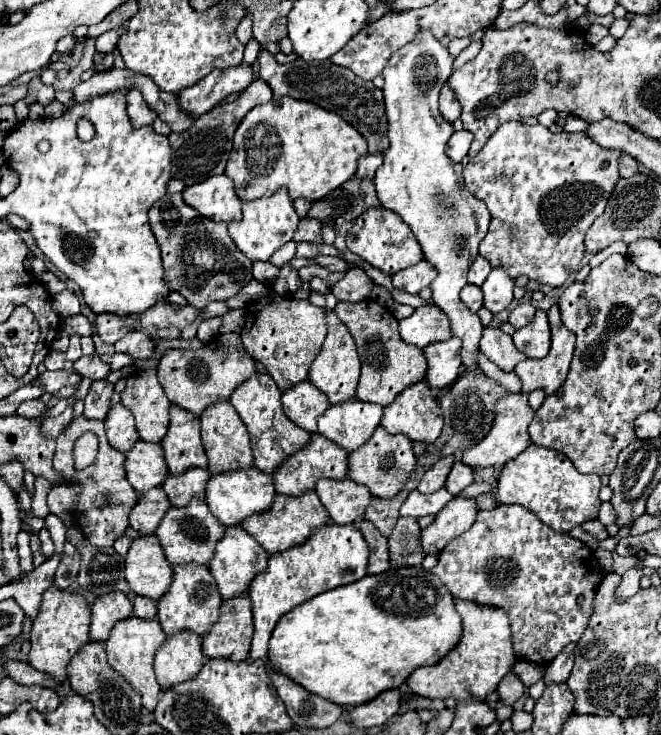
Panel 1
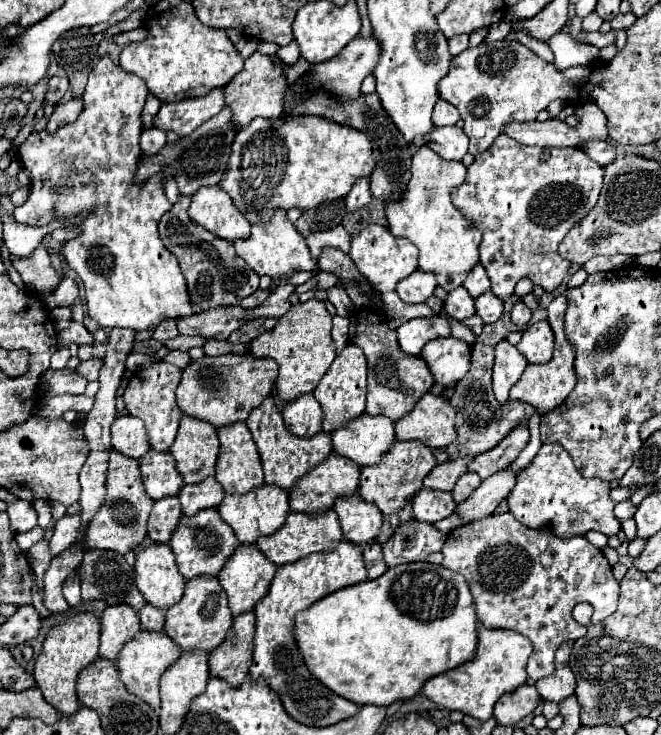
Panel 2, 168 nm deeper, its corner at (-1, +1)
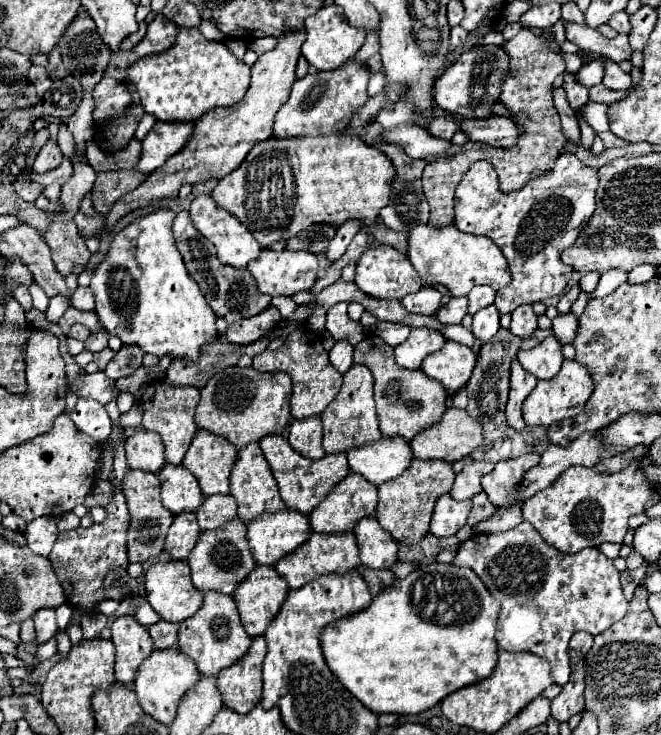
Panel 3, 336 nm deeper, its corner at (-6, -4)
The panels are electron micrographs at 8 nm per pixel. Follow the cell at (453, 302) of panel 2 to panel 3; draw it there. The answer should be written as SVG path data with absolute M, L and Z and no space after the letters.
M450 297L450 301L436 311L436 319L444 325L460 323L468 313L468 299L466 297Z

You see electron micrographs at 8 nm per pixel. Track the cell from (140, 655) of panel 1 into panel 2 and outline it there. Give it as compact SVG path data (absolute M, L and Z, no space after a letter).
M141 630L131 642L127 642L127 646L123 646L117 660L117 670L121 674L121 682L131 694L145 700L151 708L159 708L159 678L173 662L179 660L179 656L179 646L175 646L175 642L171 642L171 638L167 638L165 632Z

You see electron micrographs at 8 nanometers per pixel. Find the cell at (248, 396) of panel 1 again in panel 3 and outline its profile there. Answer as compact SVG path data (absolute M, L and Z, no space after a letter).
M264 435L260 439L260 449L264 451L264 457L270 463L270 469L278 483L282 501L286 503L288 509L300 511L304 515L308 515L312 511L312 507L316 507L316 503L320 503L320 499L324 499L324 495L332 489L332 485L336 485L342 479L342 475L346 475L350 471L344 453L324 455L322 459L308 459L308 457L300 455L298 451L294 451L282 435Z

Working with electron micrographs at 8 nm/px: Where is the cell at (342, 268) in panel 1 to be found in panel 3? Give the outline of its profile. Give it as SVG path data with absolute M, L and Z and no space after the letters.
M264 247L260 257L248 263L248 269L262 293L292 295L314 285L318 259L310 251L274 251Z

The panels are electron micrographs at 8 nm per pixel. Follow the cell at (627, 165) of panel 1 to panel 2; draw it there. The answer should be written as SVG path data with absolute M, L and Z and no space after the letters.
M603 140L603 142L583 142L583 146L579 146L579 148L583 152L587 152L589 158L599 162L601 166L611 164L615 160L615 146L607 140Z

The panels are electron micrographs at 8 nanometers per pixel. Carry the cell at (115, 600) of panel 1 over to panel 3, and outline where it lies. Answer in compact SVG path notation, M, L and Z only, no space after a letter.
M132 615L116 617L112 623L112 643L116 647L114 673L116 679L124 685L130 685L136 673L136 667L146 659L154 645L144 625L136 623Z

